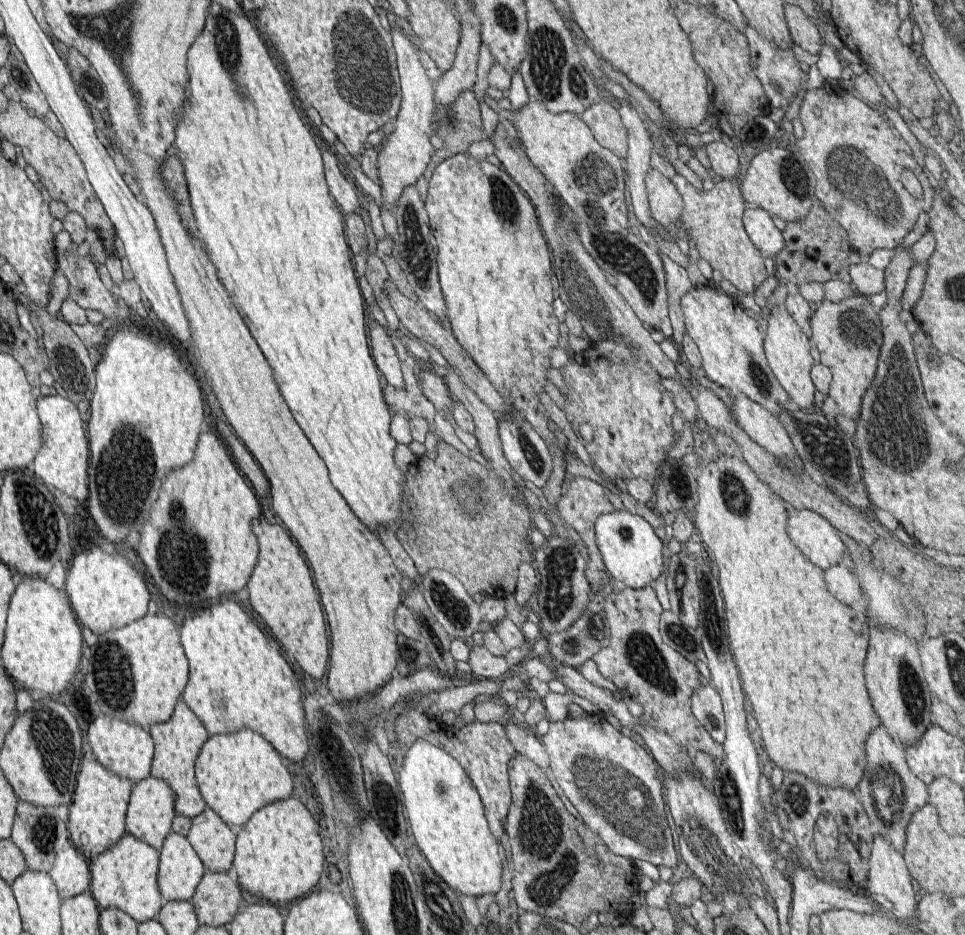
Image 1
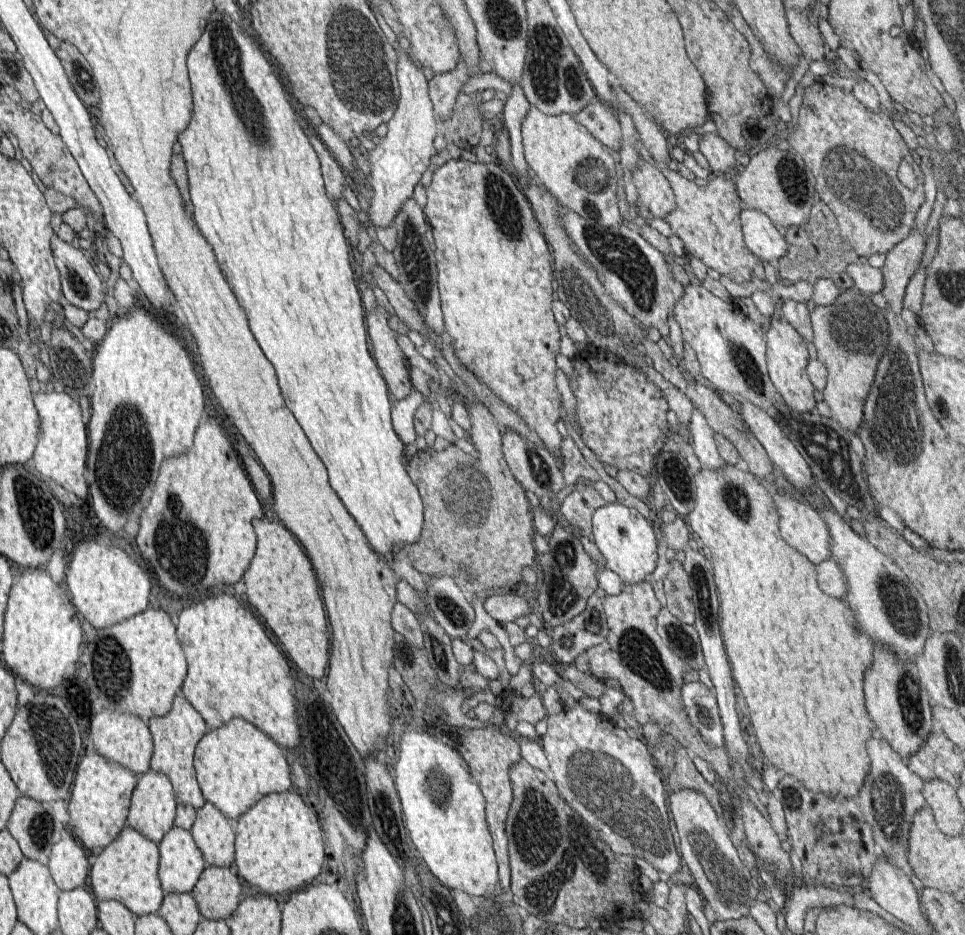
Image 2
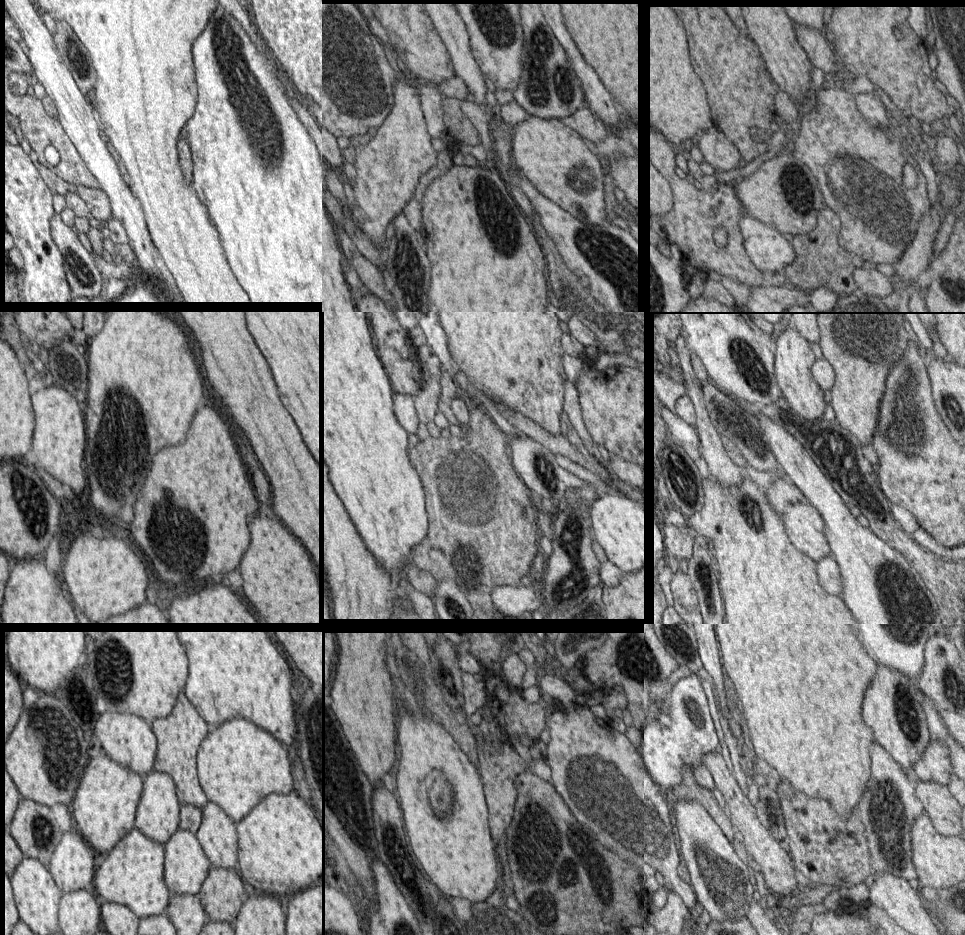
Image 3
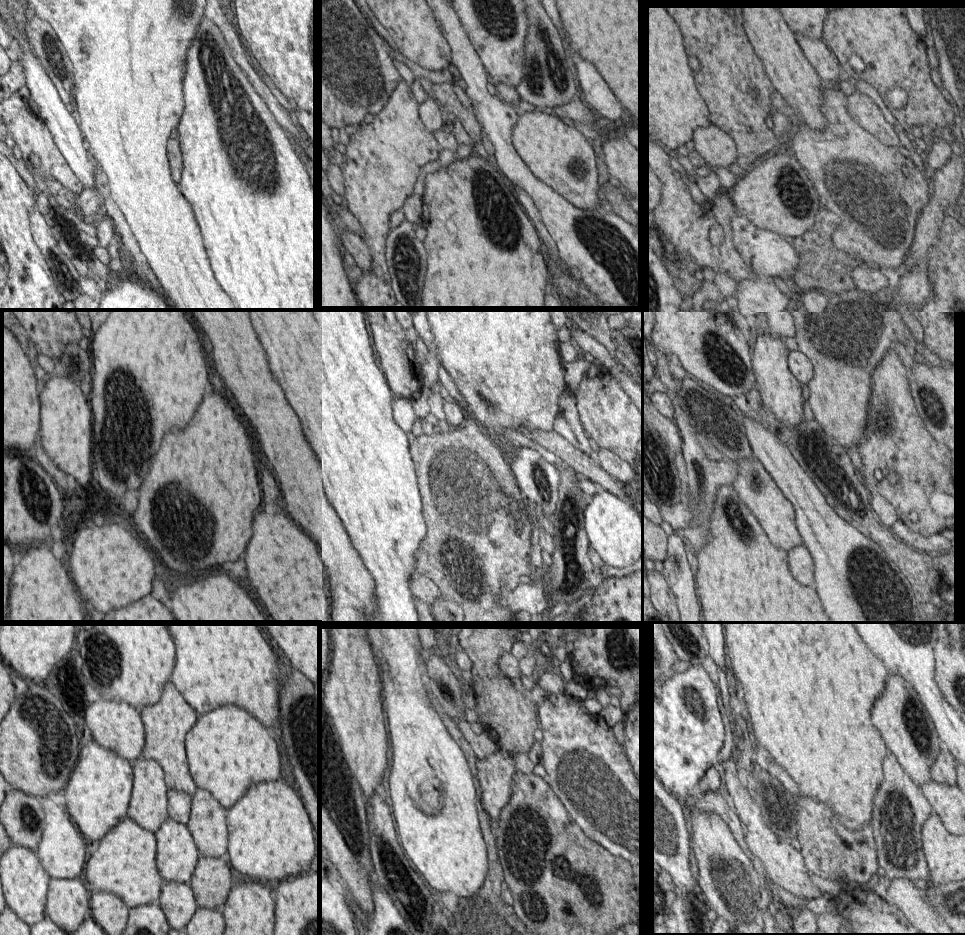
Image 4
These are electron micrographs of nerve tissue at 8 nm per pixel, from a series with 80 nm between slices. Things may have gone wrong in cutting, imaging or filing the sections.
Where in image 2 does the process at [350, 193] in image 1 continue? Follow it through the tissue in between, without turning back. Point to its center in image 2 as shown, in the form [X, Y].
[336, 182]

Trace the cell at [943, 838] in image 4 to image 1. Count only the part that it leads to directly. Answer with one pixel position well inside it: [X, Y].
[944, 865]

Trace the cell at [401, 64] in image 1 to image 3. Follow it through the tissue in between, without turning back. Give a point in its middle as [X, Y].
[388, 167]

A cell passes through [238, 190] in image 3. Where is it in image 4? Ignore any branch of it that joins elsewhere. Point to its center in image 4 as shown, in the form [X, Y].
[267, 237]

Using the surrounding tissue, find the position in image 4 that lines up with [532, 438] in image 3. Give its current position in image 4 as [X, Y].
[527, 440]

